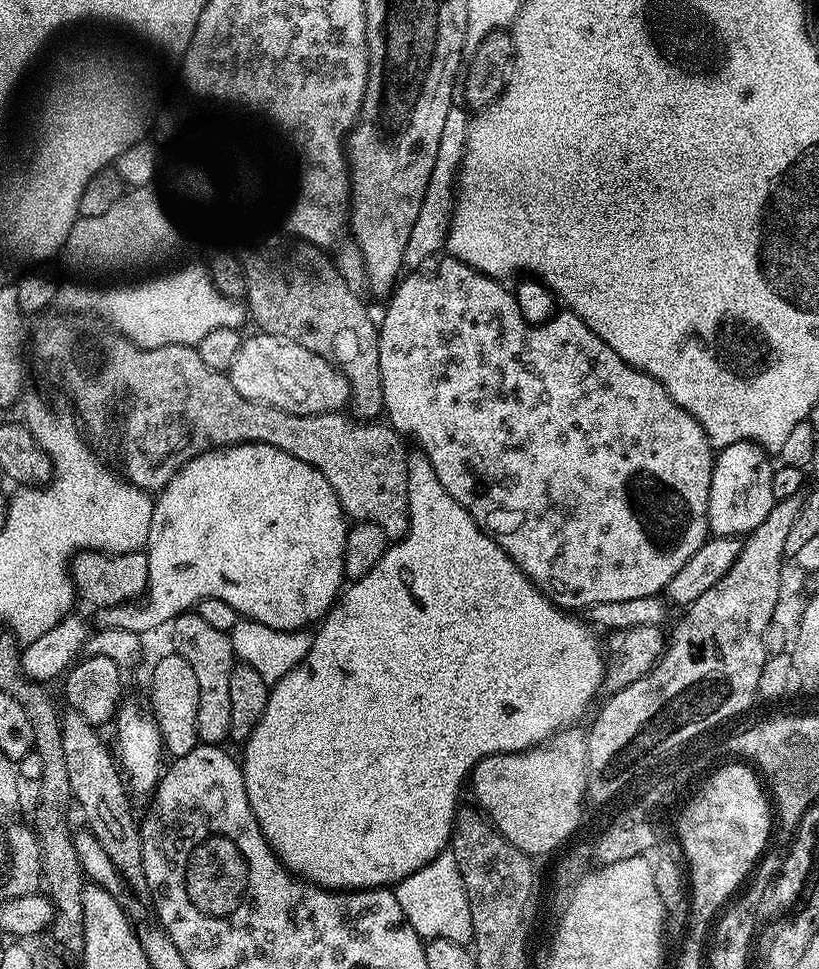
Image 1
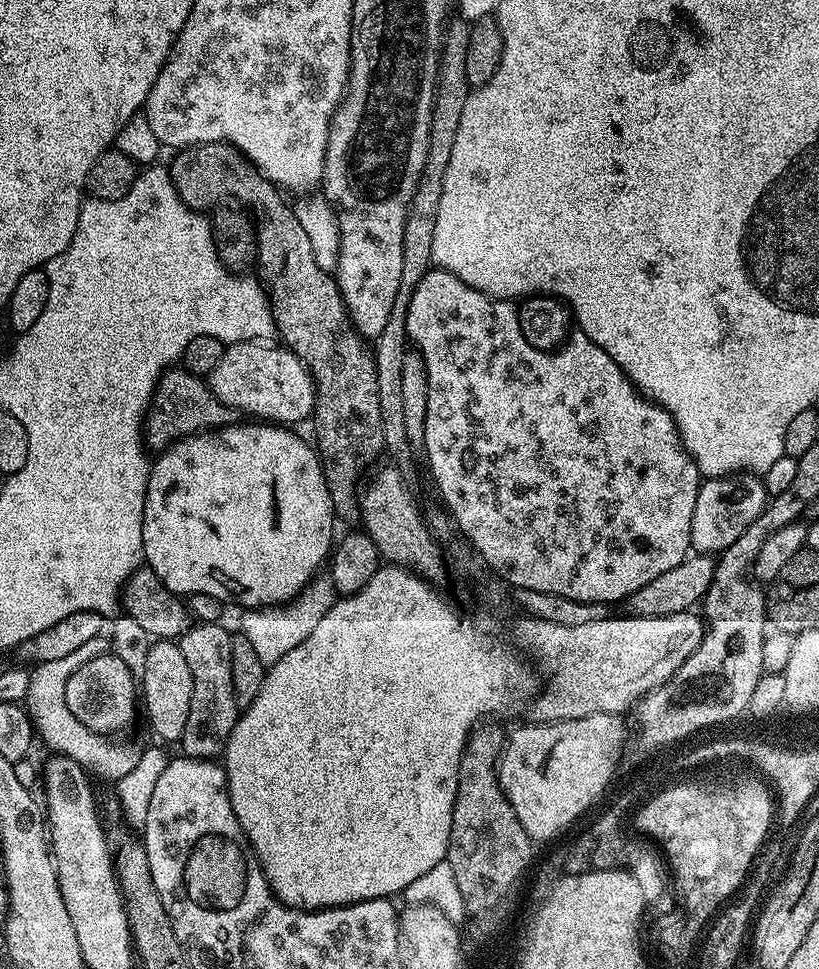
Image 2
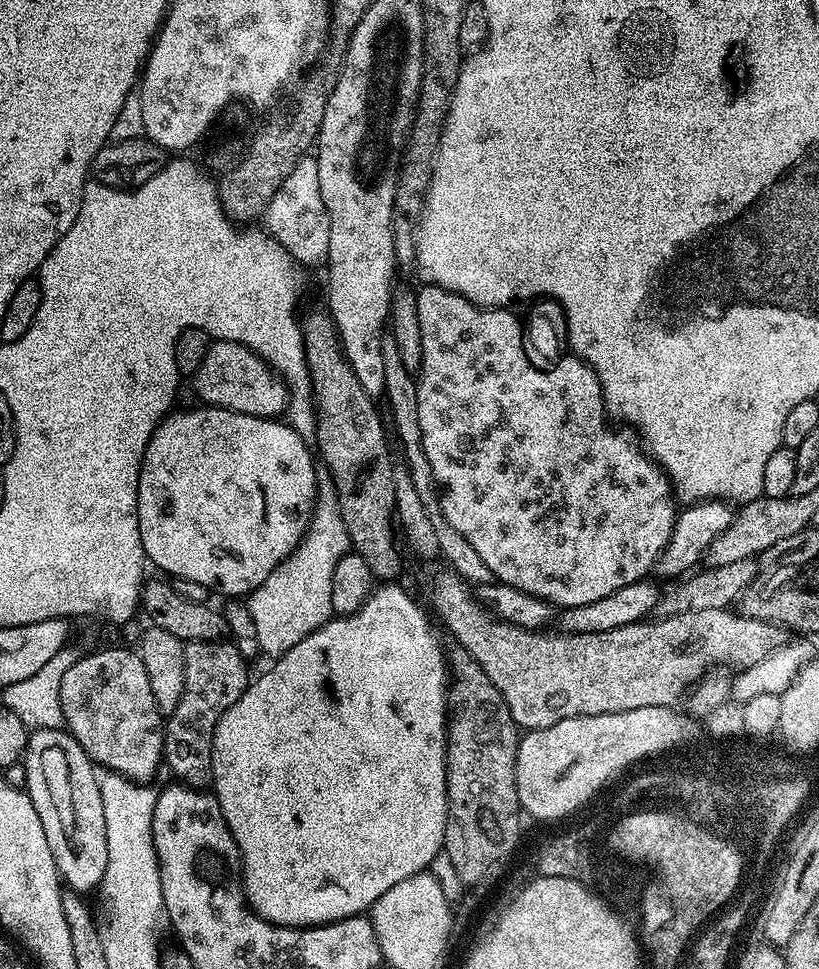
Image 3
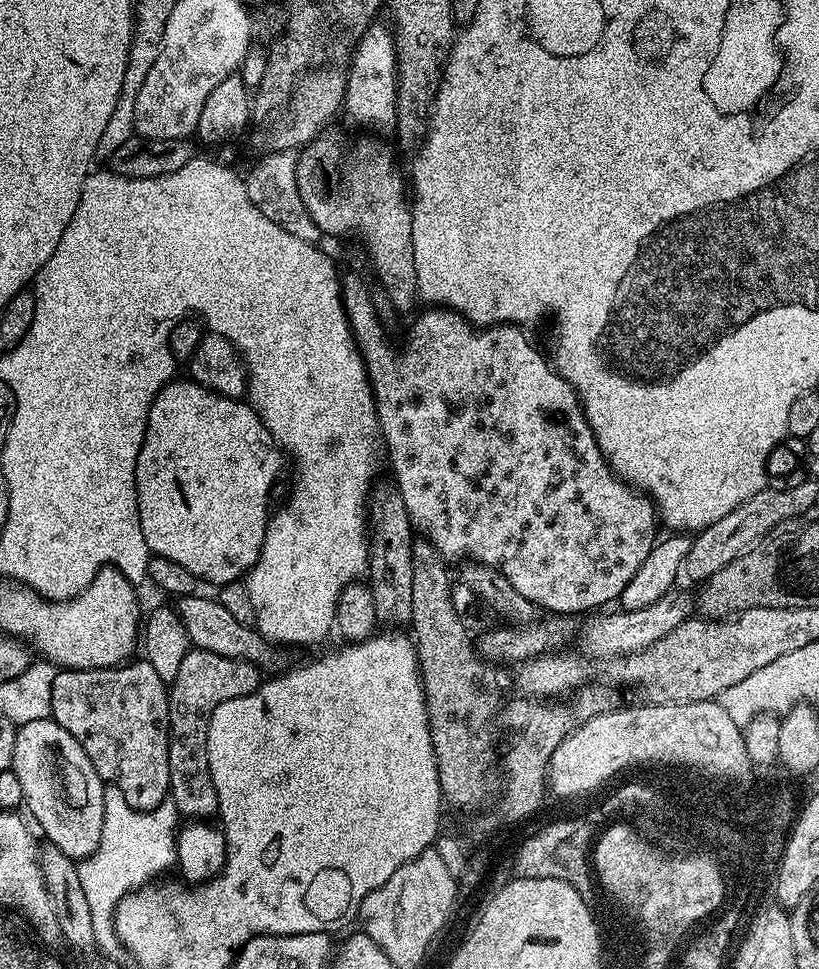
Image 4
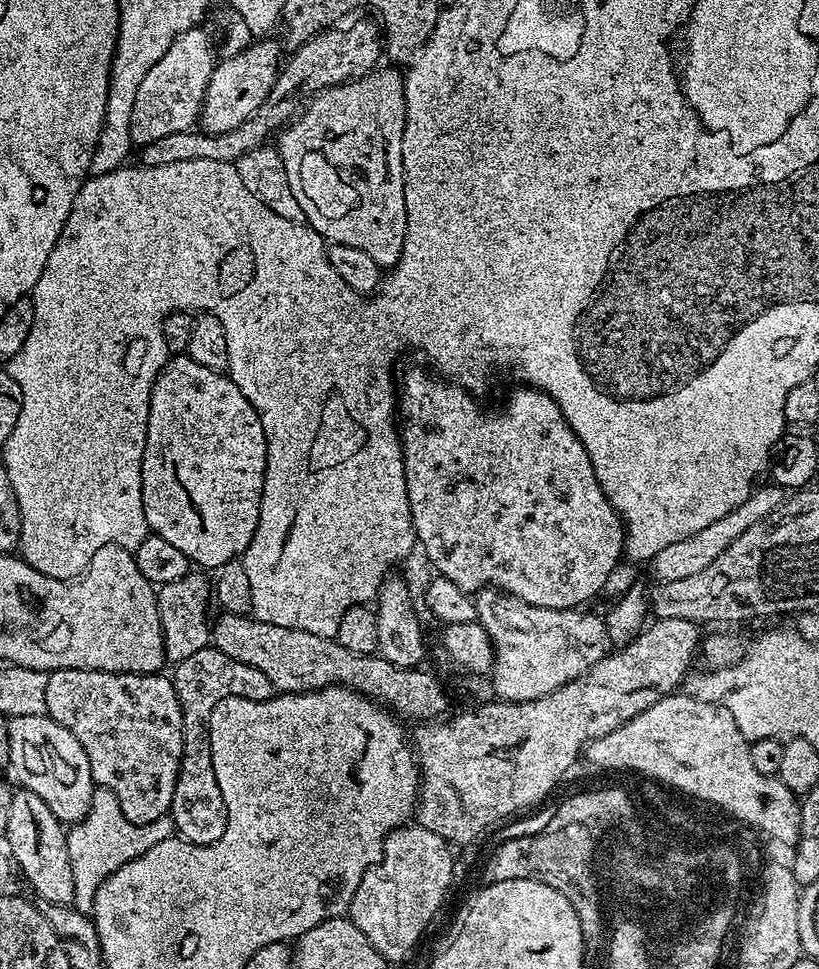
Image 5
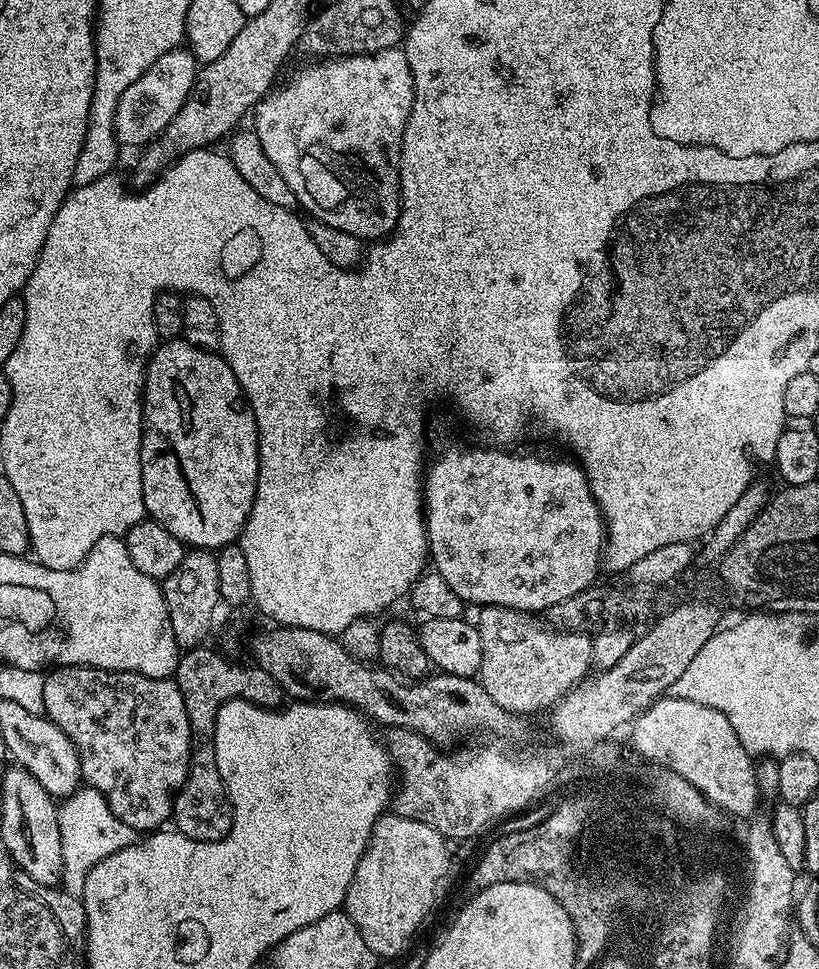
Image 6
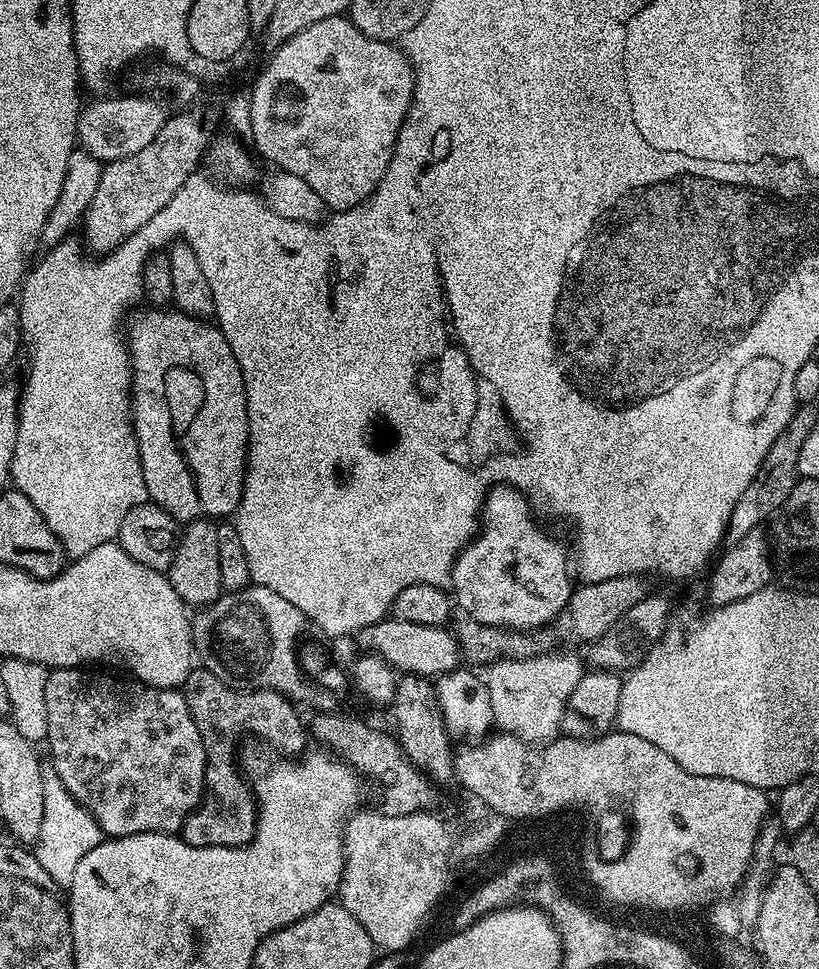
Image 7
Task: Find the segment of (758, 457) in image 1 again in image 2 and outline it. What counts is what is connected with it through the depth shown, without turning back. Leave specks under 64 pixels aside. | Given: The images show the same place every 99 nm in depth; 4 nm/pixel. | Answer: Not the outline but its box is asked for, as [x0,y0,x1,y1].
[691,473,768,554]

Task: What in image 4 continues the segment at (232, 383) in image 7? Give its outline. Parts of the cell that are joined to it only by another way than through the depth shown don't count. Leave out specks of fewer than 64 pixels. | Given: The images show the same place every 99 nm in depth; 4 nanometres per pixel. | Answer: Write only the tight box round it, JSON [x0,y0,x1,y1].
[136,378,281,586]

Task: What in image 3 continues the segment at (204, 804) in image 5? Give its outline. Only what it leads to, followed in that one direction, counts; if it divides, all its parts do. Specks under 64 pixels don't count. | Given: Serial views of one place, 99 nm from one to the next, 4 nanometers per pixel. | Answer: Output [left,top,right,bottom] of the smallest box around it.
[164,639,249,762]

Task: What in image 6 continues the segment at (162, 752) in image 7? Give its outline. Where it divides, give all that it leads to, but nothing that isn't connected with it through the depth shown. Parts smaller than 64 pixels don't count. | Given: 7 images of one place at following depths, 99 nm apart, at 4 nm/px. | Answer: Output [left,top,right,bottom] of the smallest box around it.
[42,666,194,833]

